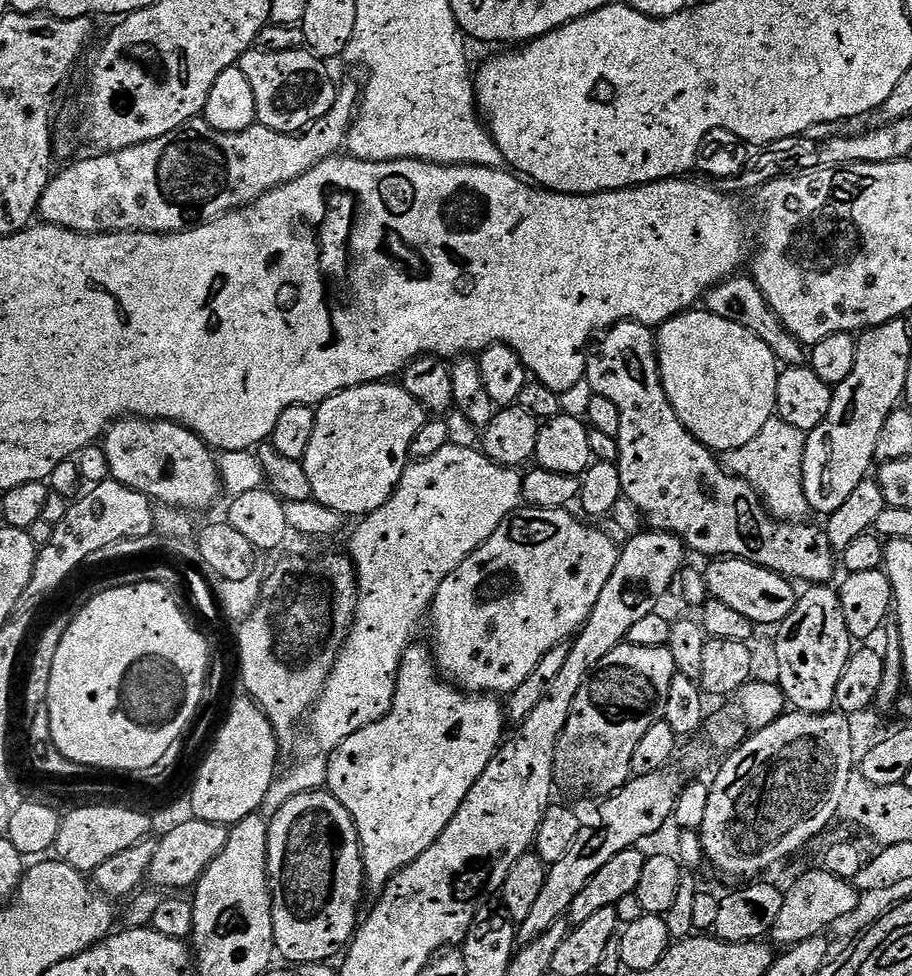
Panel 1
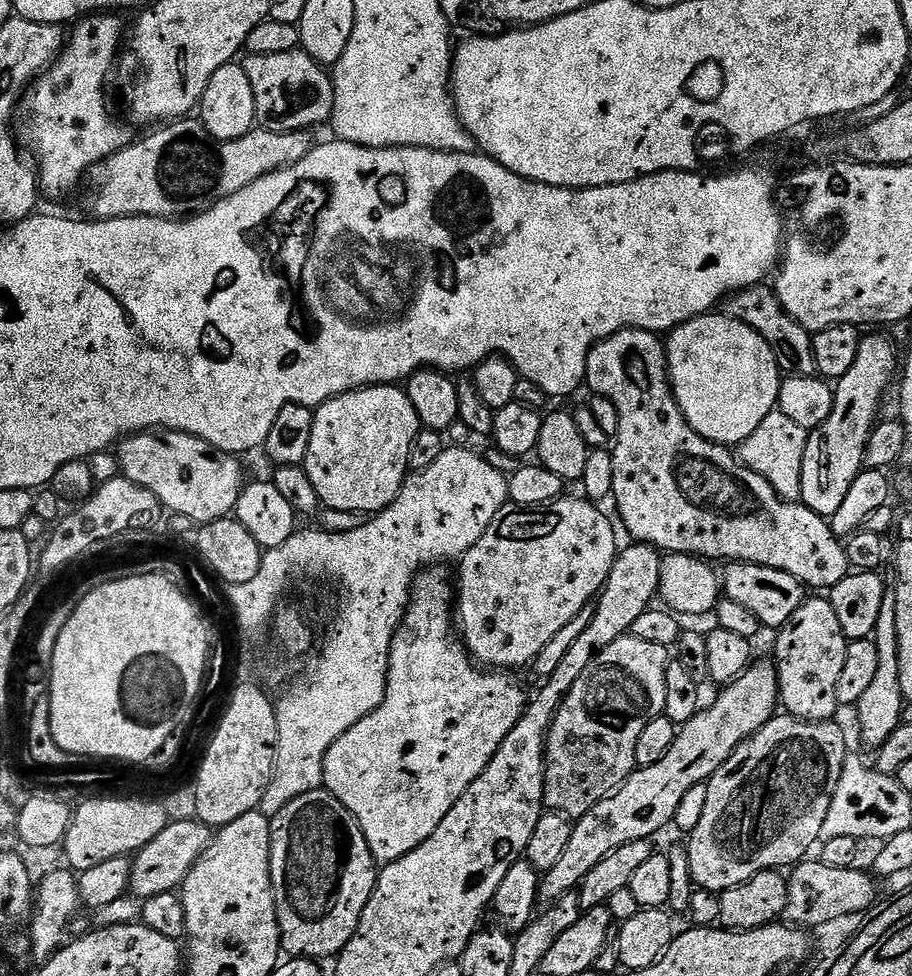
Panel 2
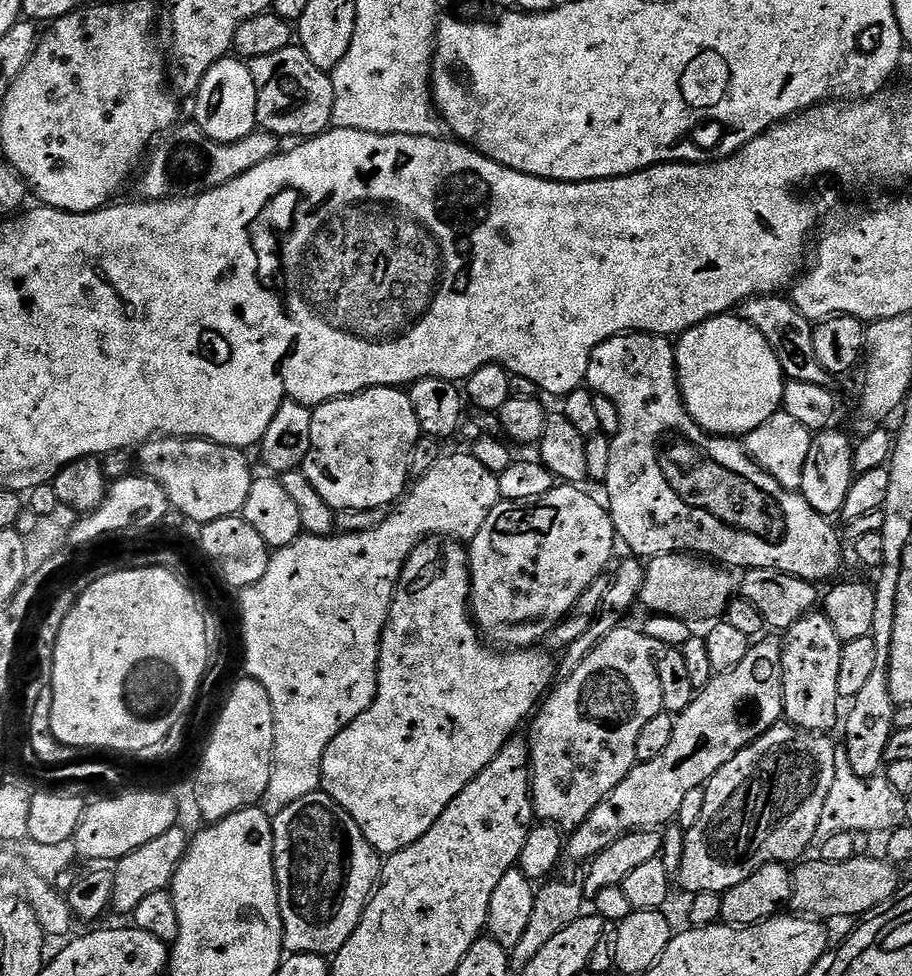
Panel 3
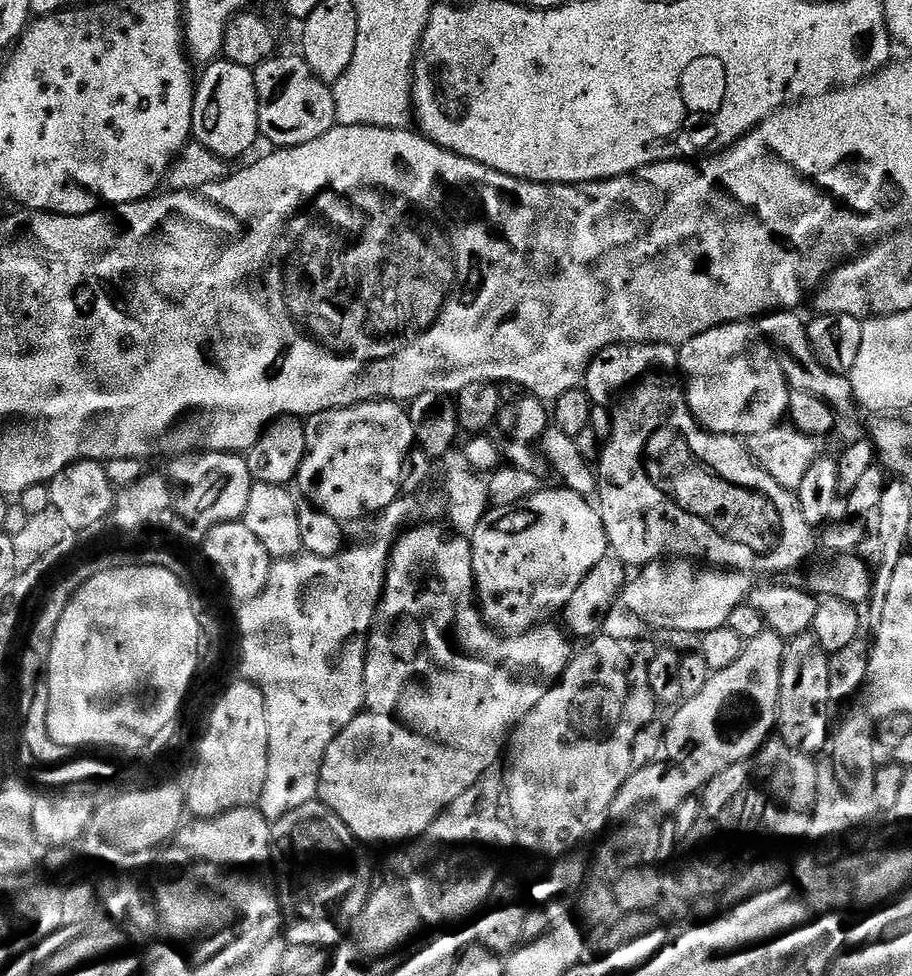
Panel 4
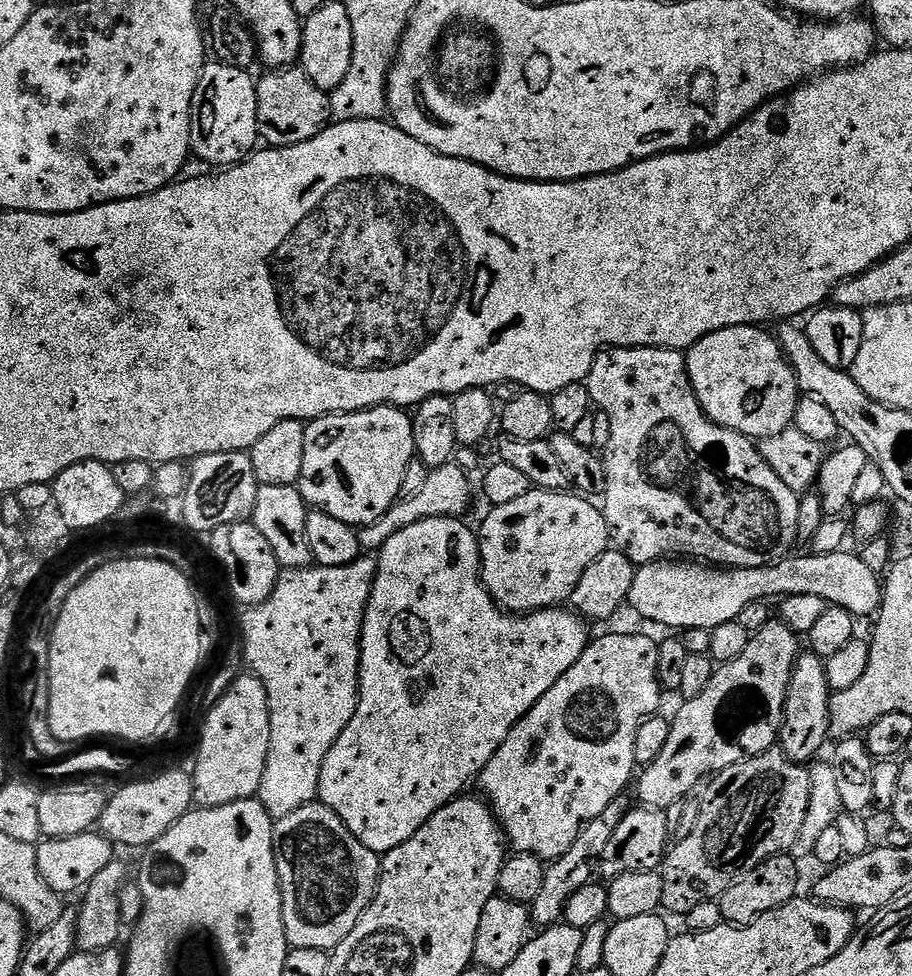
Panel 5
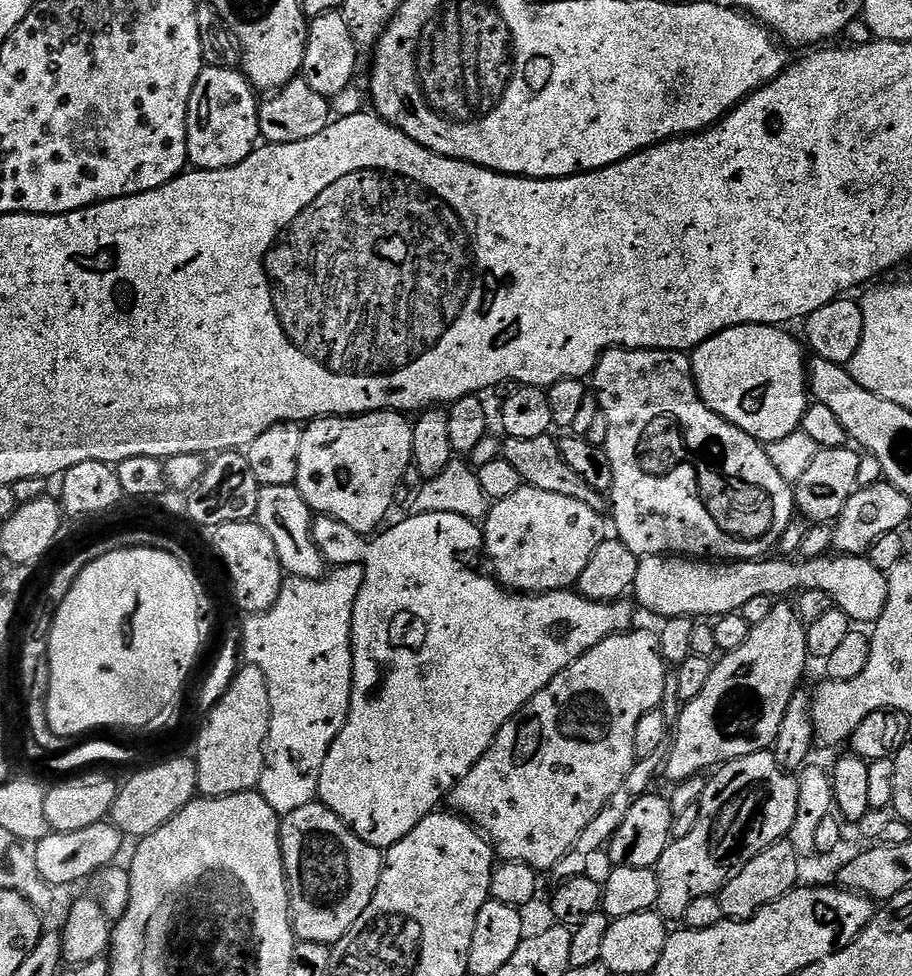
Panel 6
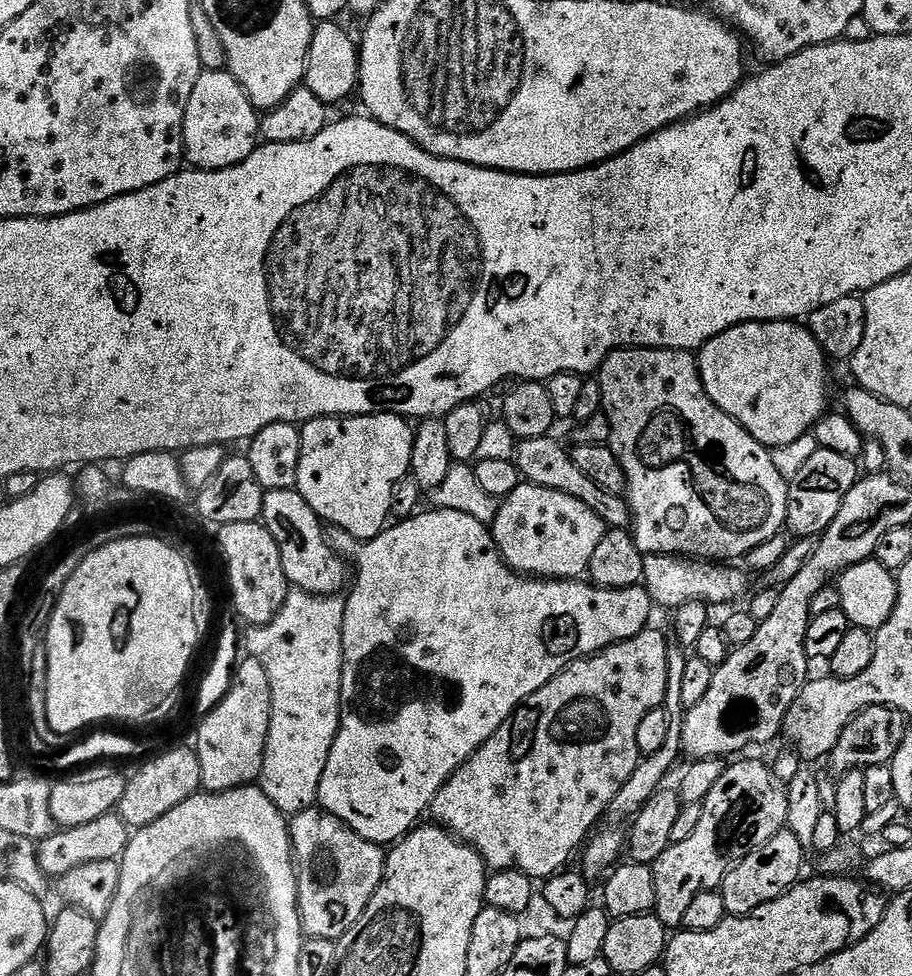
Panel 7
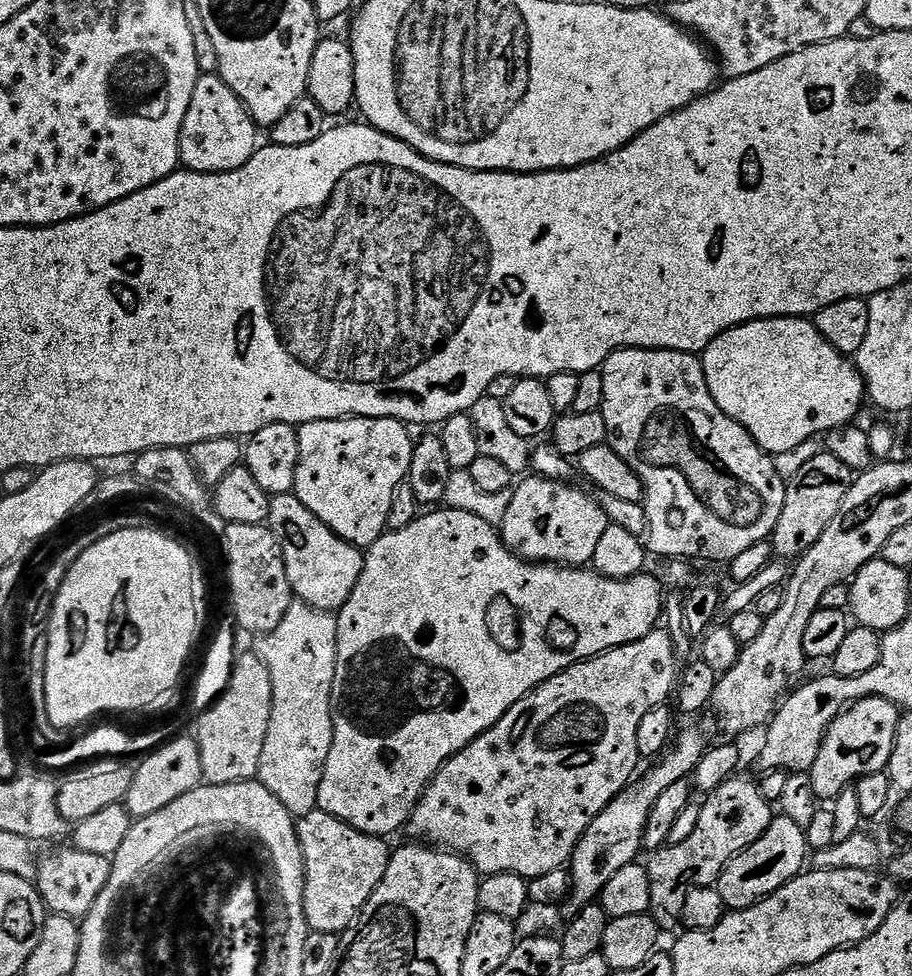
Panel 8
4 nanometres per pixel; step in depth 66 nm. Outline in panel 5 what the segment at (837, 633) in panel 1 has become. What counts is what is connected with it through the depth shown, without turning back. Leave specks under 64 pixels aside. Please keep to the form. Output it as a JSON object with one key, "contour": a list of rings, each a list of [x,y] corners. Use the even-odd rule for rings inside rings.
{"contour":[[[805,651],[796,659],[790,686],[784,703],[784,720],[780,723],[779,751],[785,752],[796,764],[807,765],[821,754],[820,747],[830,740],[829,706],[830,689],[825,661],[815,652]]]}

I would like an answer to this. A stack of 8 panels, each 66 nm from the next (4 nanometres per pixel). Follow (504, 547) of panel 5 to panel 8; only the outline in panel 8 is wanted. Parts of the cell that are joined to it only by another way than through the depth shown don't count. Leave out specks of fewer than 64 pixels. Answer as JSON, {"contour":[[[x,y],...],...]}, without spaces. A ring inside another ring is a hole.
{"contour":[[[535,474],[529,475],[529,480],[524,480],[515,485],[511,489],[512,497],[510,498],[510,510],[506,510],[506,518],[498,526],[498,531],[501,540],[504,542],[504,547],[509,548],[515,556],[521,560],[530,560],[533,562],[547,562],[549,564],[559,564],[561,566],[588,566],[591,565],[594,558],[594,550],[598,550],[598,542],[602,538],[602,534],[606,534],[608,529],[608,519],[602,510],[599,499],[595,495],[587,496],[580,488],[575,488],[575,483],[565,482],[562,480],[550,480],[546,476],[538,476]]]}

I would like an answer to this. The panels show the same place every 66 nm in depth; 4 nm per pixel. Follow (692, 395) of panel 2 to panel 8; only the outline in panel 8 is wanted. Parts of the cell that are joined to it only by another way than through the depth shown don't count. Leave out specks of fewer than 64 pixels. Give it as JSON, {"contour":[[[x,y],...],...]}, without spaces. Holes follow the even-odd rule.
{"contour":[[[775,316],[728,328],[704,349],[702,363],[706,386],[710,386],[714,402],[751,434],[761,450],[773,457],[836,428],[851,425],[860,407],[866,404],[864,379],[855,363],[834,350],[834,346],[822,338],[815,323],[803,316]]]}

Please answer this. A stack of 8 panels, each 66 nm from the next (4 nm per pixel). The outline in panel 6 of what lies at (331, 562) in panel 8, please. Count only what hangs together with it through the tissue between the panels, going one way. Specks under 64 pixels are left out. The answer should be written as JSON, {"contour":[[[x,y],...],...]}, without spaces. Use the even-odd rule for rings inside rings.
{"contour":[[[295,484],[261,487],[254,520],[262,530],[266,530],[266,534],[270,534],[270,542],[274,542],[274,550],[278,550],[280,564],[288,576],[317,580],[319,576],[325,575],[325,558],[312,537],[313,519],[312,509],[308,507]]]}

